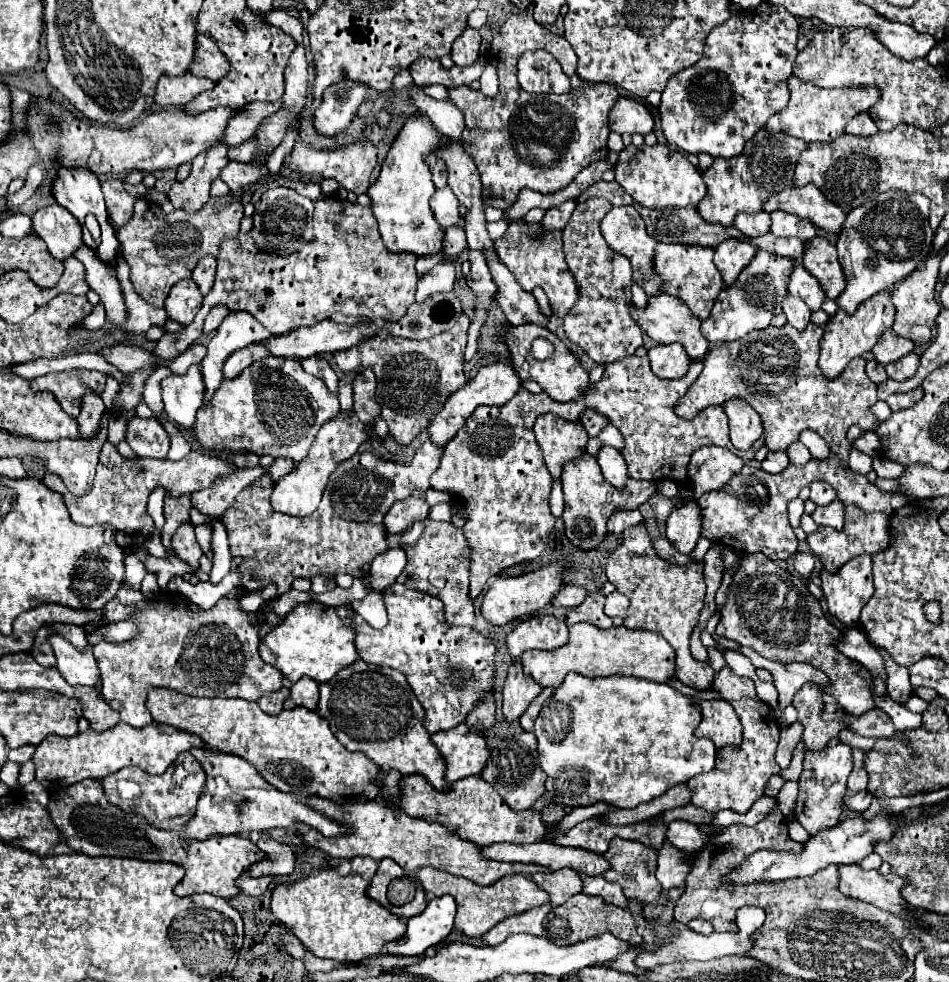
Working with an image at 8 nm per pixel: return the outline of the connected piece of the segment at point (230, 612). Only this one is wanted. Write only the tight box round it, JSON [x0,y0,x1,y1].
[94,587,282,727]

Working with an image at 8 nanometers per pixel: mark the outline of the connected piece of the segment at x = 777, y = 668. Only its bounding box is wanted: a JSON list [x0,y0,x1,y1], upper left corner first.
[740,647,828,709]

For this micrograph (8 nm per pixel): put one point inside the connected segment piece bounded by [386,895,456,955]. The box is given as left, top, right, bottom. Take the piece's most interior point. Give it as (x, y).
(432, 926)

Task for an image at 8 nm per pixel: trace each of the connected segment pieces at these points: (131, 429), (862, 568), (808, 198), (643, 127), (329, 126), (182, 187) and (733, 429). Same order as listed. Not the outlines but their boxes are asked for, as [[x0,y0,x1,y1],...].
[[126,417,170,459],[820,555,874,625],[764,183,846,233],[608,97,654,135],[314,81,370,135],[168,145,228,213],[722,397,762,449]]

